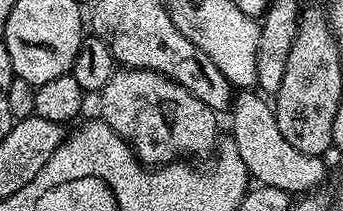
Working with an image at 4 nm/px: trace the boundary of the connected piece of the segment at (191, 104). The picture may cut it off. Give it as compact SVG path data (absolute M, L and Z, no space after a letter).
M119 67L112 78L108 78L108 86L97 93L96 100L102 111L100 119L126 139L143 165L161 166L173 164L179 158L190 158L190 155L202 156L219 143L219 113L159 72Z

